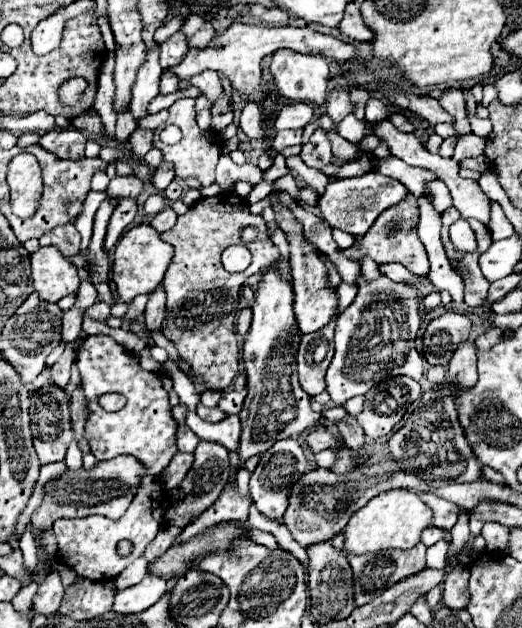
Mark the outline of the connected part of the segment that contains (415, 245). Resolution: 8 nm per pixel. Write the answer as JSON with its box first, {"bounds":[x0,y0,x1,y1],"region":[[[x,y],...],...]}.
{"bounds":[339,194,429,276],"region":[[[409,194],[409,198],[405,198],[405,202],[393,206],[385,214],[381,214],[381,218],[377,218],[377,222],[373,224],[373,230],[369,230],[369,234],[361,236],[353,244],[353,248],[339,250],[339,252],[351,260],[357,260],[357,262],[365,256],[371,256],[377,264],[399,262],[399,264],[407,266],[409,272],[413,272],[417,276],[425,276],[429,272],[429,260],[427,260],[425,248],[417,236],[417,220],[419,220],[417,198],[413,194]]]}

